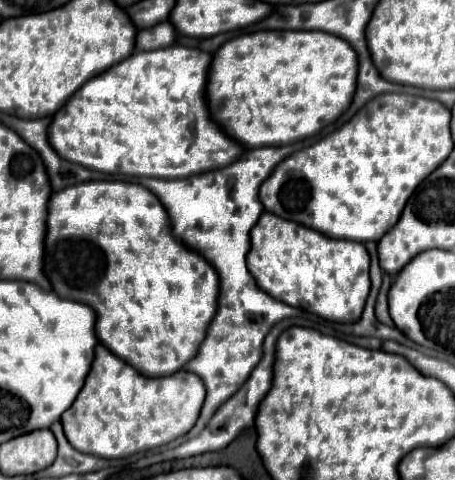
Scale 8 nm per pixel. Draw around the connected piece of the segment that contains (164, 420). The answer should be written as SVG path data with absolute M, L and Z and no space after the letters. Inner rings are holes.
M98 343L96 357L86 377L86 383L80 389L72 407L66 409L62 415L64 435L68 437L70 445L78 449L80 453L90 453L104 459L126 457L126 455L146 451L146 449L164 445L168 441L174 441L176 437L186 435L194 427L200 415L204 397L206 397L206 387L198 375L180 369L168 377L146 377L140 371L136 371L132 365L116 357L110 349L104 349L104 345Z

